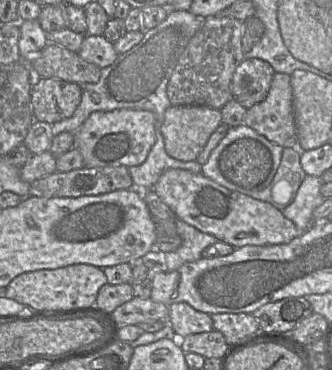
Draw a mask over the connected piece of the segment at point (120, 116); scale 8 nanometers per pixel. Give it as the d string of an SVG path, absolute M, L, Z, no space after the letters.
M146 110L94 111L75 132L74 147L82 154L85 167L138 166L156 142L156 117Z

